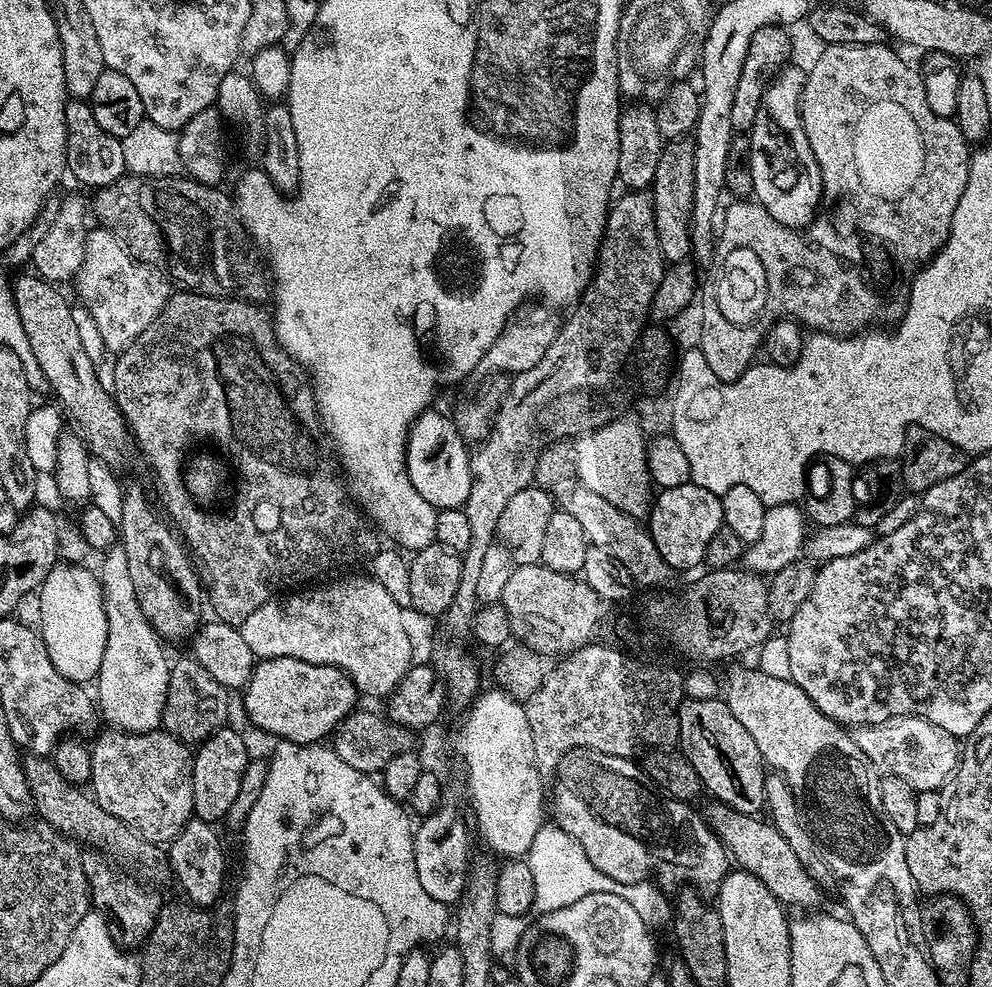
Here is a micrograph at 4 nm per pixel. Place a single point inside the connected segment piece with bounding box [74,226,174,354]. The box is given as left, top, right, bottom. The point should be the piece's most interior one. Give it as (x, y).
(122, 295)

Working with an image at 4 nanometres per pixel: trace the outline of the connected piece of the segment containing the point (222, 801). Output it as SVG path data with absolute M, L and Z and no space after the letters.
M225 726L213 732L195 749L192 757L192 811L195 819L215 825L216 820L223 821L227 817L230 806L234 806L234 798L238 798L238 790L242 790L242 774L246 774L249 759L247 742L232 729L232 726Z

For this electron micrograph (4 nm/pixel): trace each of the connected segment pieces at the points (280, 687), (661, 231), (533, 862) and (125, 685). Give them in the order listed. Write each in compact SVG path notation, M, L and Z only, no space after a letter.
M298 658L261 659L252 669L252 677L248 679L243 689L244 708L248 716L264 732L272 736L280 736L281 741L290 744L315 744L323 741L329 734L335 732L337 724L357 707L358 689L343 670L325 664L302 662Z
M691 139L665 143L650 191L654 206L654 226L658 230L658 242L665 261L677 264L679 260L689 259L692 250L690 222L694 202L694 143Z
M545 822L540 825L538 834L534 834L532 851L526 857L530 866L530 874L534 874L534 886L536 887L536 904L541 913L562 910L564 906L570 906L578 902L578 898L586 898L586 894L605 892L606 894L618 894L618 898L626 898L634 910L638 910L638 918L647 924L649 929L656 930L659 924L667 925L670 920L670 900L663 896L652 882L643 884L627 884L618 882L598 870L590 858L586 858L586 850L578 846L566 830L562 830L554 822Z
M113 544L101 560L98 579L106 610L107 640L96 679L100 714L109 723L107 725L116 730L132 733L157 731L163 723L171 663L166 658L160 637L139 605L123 544Z

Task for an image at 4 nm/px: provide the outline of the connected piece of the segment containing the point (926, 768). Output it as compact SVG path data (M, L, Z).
M895 716L881 724L862 724L853 727L850 735L873 769L879 770L884 776L905 779L917 792L935 792L943 788L955 772L962 755L962 744L957 737L946 734L946 730L920 716Z

